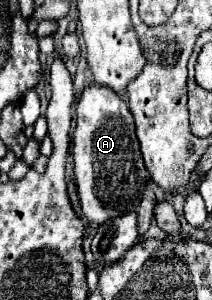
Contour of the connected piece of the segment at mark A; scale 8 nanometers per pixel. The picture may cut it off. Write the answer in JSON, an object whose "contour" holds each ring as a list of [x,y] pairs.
{"contour":[[[88,86],[76,104],[76,132],[72,160],[82,212],[88,220],[102,224],[112,216],[136,210],[146,188],[146,166],[134,130],[134,118],[124,98],[104,86]]]}

